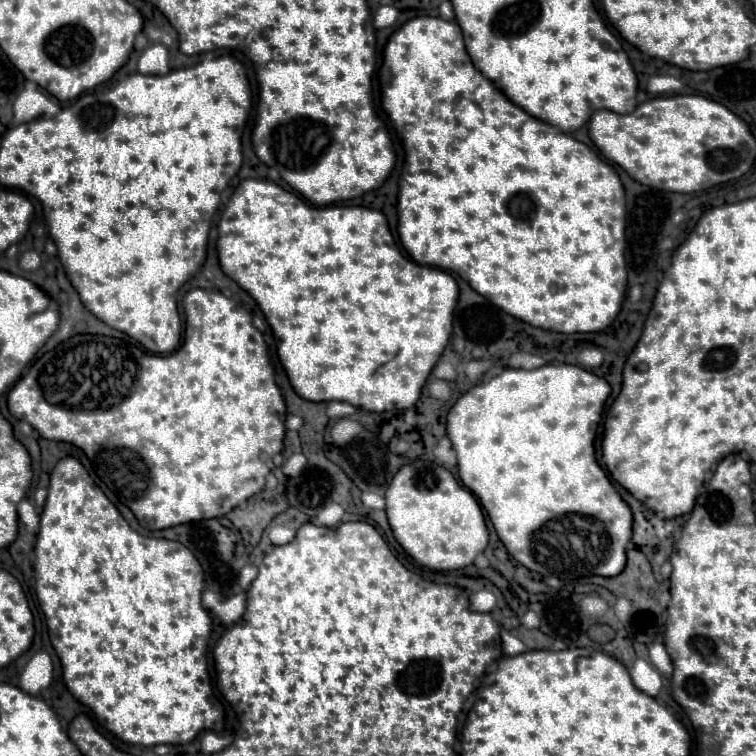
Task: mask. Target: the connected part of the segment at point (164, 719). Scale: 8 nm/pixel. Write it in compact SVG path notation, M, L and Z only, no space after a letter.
M67 456L57 462L55 470L51 472L49 482L49 496L41 514L41 528L35 542L35 590L37 598L41 602L41 610L45 612L47 626L49 626L49 638L51 644L61 658L63 664L63 678L71 694L87 704L93 712L97 722L107 730L119 736L123 742L137 744L137 746L157 746L157 744L187 744L191 742L199 732L205 730L223 730L225 722L225 708L217 700L211 688L209 672L207 672L207 640L211 632L211 616L201 604L201 594L205 586L205 576L199 560L193 556L193 552L175 540L165 538L149 538L135 532L121 512L111 504L111 500L101 492L101 488L93 482L89 472L83 468L83 464Z

